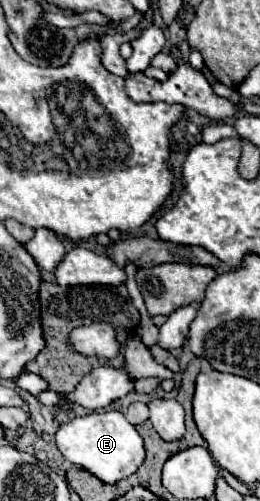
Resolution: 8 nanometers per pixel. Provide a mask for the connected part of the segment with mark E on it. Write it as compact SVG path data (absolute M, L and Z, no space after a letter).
M94 411L86 417L76 417L58 429L56 443L70 463L90 471L94 477L102 479L102 483L110 485L130 477L144 463L142 437L120 411Z

